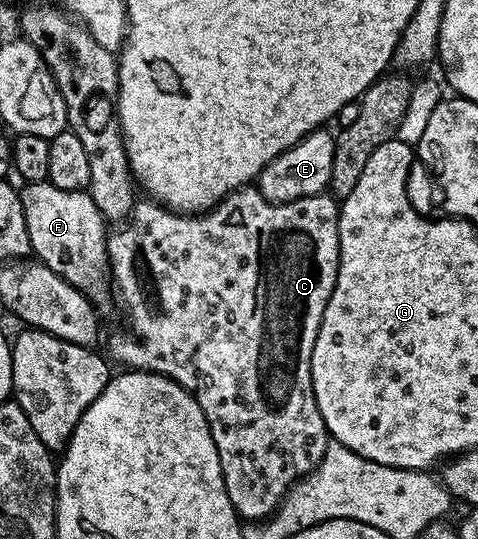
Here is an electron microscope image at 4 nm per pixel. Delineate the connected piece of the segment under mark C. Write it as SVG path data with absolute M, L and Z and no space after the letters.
M247 185L240 188L239 191L233 191L231 195L221 199L209 211L197 214L187 215L171 211L169 207L162 206L161 203L153 201L135 202L133 211L128 216L128 222L118 232L111 234L106 240L106 248L110 254L110 278L113 286L118 286L118 295L122 298L122 303L126 306L126 315L130 318L130 327L134 331L130 331L127 335L114 335L110 339L110 355L109 358L115 364L119 363L119 368L129 369L131 371L151 371L157 375L168 377L189 393L192 398L200 405L200 409L204 409L204 417L210 426L212 433L212 441L216 441L216 449L220 453L220 469L224 473L224 485L228 489L228 501L232 501L232 505L236 509L236 513L243 520L246 521L261 521L270 518L271 515L277 511L282 504L282 499L290 492L290 488L298 482L299 479L309 475L310 472L315 471L320 465L320 461L324 457L328 446L328 432L324 425L324 417L320 417L320 409L314 400L314 390L312 389L312 349L316 345L316 333L320 329L320 321L324 317L324 309L328 305L328 297L332 297L332 289L336 285L336 277L338 276L338 209L340 206L339 200L333 194L323 193L320 195L309 195L308 197L300 197L296 201L288 201L287 203L269 203L264 196L262 196L257 189L257 186Z

